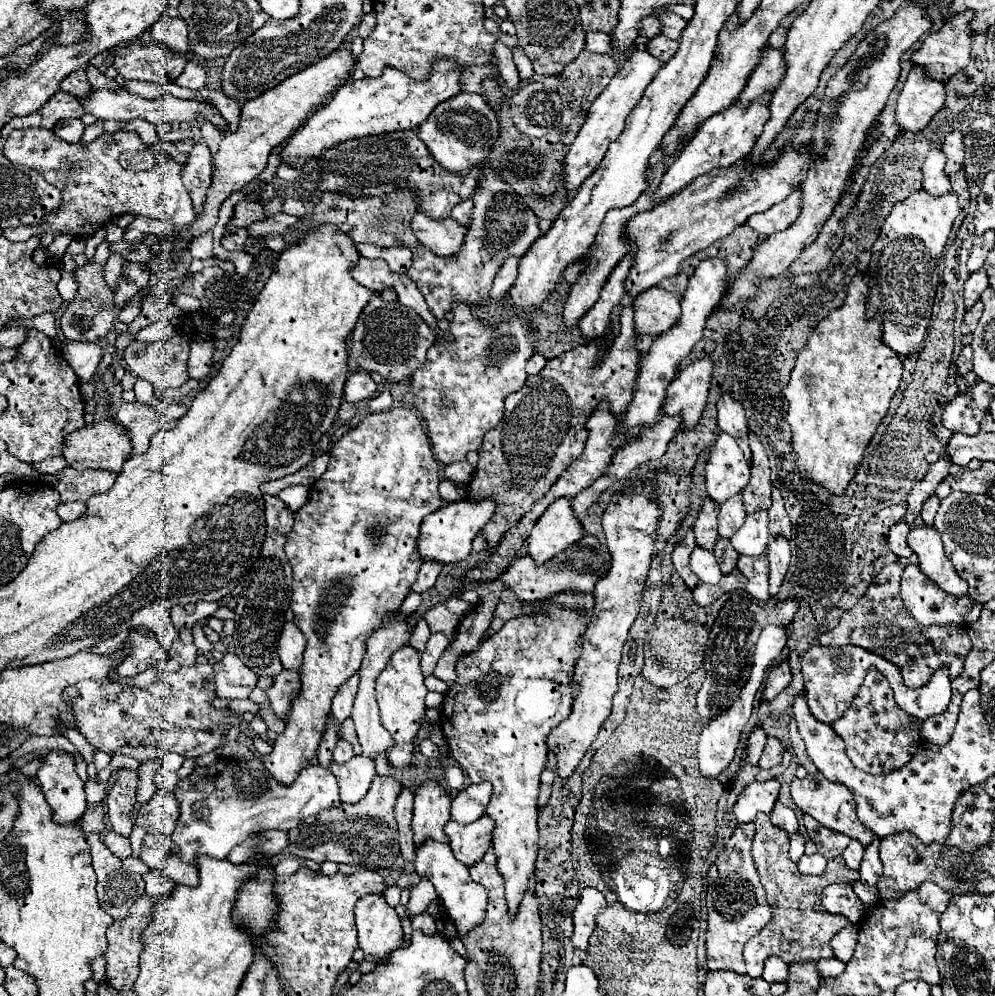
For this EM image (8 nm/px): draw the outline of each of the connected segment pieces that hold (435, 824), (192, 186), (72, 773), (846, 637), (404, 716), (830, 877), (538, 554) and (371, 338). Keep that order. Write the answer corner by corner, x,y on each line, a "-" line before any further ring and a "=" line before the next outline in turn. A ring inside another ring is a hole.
425,782
415,790
415,806
411,818
415,848
419,848
427,840
449,842
447,834
443,832
445,824
451,820
449,808
451,796
439,784
=
197,142
189,152
183,170
183,182
193,198
195,213
200,214
203,208
203,196
207,194
207,188
211,184
211,152
205,142
=
49,750
37,770
39,786
53,808
53,818
59,824
79,820
87,808
83,780
77,776
75,760
63,750
=
887,564
871,582
865,596
855,606
844,612
838,626
819,636
821,646
845,646
855,644
869,652
883,656
885,660
899,666
903,682
911,688
919,688
929,682
931,674
941,666
949,668
949,678
955,680
963,672
963,662
971,650
971,640
963,626
919,626
911,614
907,614
901,594
899,580
905,564
=
403,646
397,652
393,652
387,668
377,680
377,702
379,702
379,714
381,724
387,728
387,732
393,738
393,746
387,748
387,760
393,768
403,770
413,764
413,738
417,736
417,730
421,726
421,720
425,718
425,696
427,688
423,684
423,674
419,668
419,654
411,646
=
767,814
757,816
755,820
757,832
755,832
755,842
753,842
753,862
757,866
757,874
761,878
761,884
767,894
767,902
773,910
773,920
767,924
765,932
759,932
745,944
745,964
747,964
747,974
751,978
761,976
763,960
767,956
779,956
785,964
797,964
797,962
809,962
809,960
821,960
821,958
831,958
831,946
829,940
833,934
837,934
841,928
849,924
847,918
829,914
823,904
821,904
821,892
829,884
835,882
845,882
853,884
859,880
859,874
847,864
843,864
843,858
833,858
827,864
827,870
819,876
807,876
801,874
797,864
789,860
789,836
787,832
779,832
769,820
=
559,498
543,512
543,516
533,526
527,540
529,556
537,564
543,564
559,552
567,550
569,546
577,544
583,534
585,530
573,514
569,498
=
373,294
353,328
353,344
349,362
367,372
379,372
387,380
411,380
411,372
423,366
427,350
435,344
435,332
421,320
413,308
403,308
399,302
385,302
381,294

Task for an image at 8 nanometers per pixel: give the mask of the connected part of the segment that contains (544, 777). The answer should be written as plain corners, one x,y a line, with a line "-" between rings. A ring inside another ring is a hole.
549,752
549,754
547,754
547,768
543,770
543,774
541,774
541,784
539,784
541,790
543,790
543,802
541,802
539,806
547,804
547,800
549,800
549,796
551,796
551,784
553,784
553,780
555,780
555,776
557,776
555,754

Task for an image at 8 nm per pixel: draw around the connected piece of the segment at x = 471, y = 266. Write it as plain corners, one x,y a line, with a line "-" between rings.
485,168
485,176
481,178
481,188
475,192
473,202
473,218
469,224
469,232
465,236
465,244
461,252
451,258
441,258
419,246
413,250
413,264
409,268
411,280
419,286
429,310
437,320
443,318
447,310
451,310
451,302
467,302
467,304
481,304
493,286
493,278
499,272
503,258
517,256
521,258
529,246
541,236
537,218
523,204
523,198
511,190
511,186
499,180
497,172

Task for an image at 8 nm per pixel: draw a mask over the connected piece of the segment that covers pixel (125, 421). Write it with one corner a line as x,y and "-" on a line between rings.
103,374
101,382
109,390
109,394
113,396
111,418
127,428
127,432
131,436
131,442
133,442
133,452
135,454
143,454
149,448
149,440
151,440
153,434
157,434
161,430
169,430
169,428
173,428
177,424
177,422
165,420
163,416
159,416
147,404
141,404
141,402
127,404
121,398
123,388
121,388
121,384
117,384
113,374

